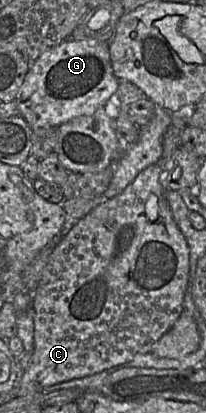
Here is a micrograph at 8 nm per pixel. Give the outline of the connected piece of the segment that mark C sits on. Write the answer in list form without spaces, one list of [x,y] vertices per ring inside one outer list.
[[[188,111],[179,115],[176,115],[173,124],[164,134],[160,160],[142,170],[122,193],[99,204],[88,215],[79,219],[50,253],[39,284],[33,292],[34,348],[31,363],[21,375],[18,383],[18,387],[23,390],[24,394],[37,394],[51,385],[94,375],[129,362],[137,355],[150,352],[153,345],[173,327],[182,314],[184,296],[189,288],[190,250],[185,237],[174,221],[166,199],[166,190],[160,182],[160,175],[165,169],[166,163],[174,151],[181,146],[181,133],[184,126],[187,125]]]

